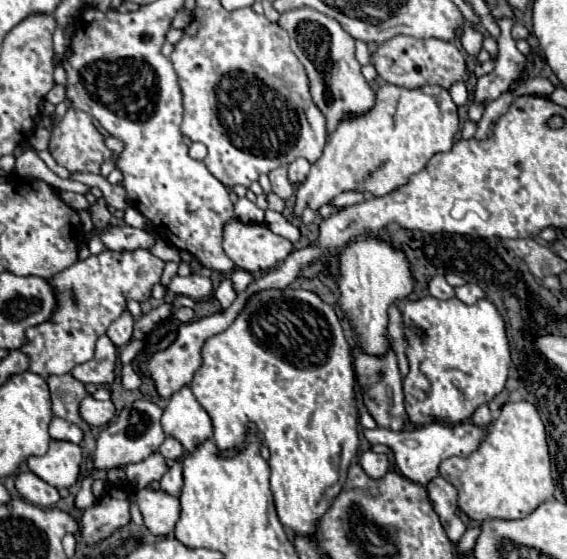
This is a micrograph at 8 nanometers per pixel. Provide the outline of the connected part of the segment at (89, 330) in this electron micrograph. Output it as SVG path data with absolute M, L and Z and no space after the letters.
M109 251L79 259L65 271L49 279L55 291L55 311L51 317L27 329L27 343L21 347L29 355L29 371L41 377L65 375L73 367L93 359L93 347L107 327L127 311L127 301L149 301L153 287L159 283L165 263L149 251Z

